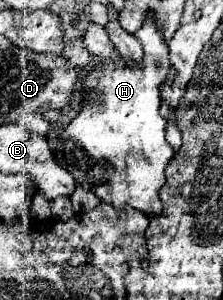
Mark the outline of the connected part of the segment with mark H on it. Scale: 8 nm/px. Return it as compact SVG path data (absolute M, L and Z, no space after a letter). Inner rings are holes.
M151 19L143 23L143 27L135 33L135 37L141 39L145 53L141 63L129 67L125 65L123 59L99 59L99 57L91 59L91 63L87 65L87 75L81 81L81 85L87 87L83 109L61 133L63 143L55 151L55 157L59 165L65 167L75 177L77 185L93 191L103 203L111 205L117 211L123 211L125 207L133 207L145 213L149 219L155 219L161 215L159 189L165 183L165 167L175 155L175 151L165 139L165 119L159 115L159 105L161 105L159 87L165 79L171 79L175 71L169 65L167 43L161 39L161 33L157 31Z

